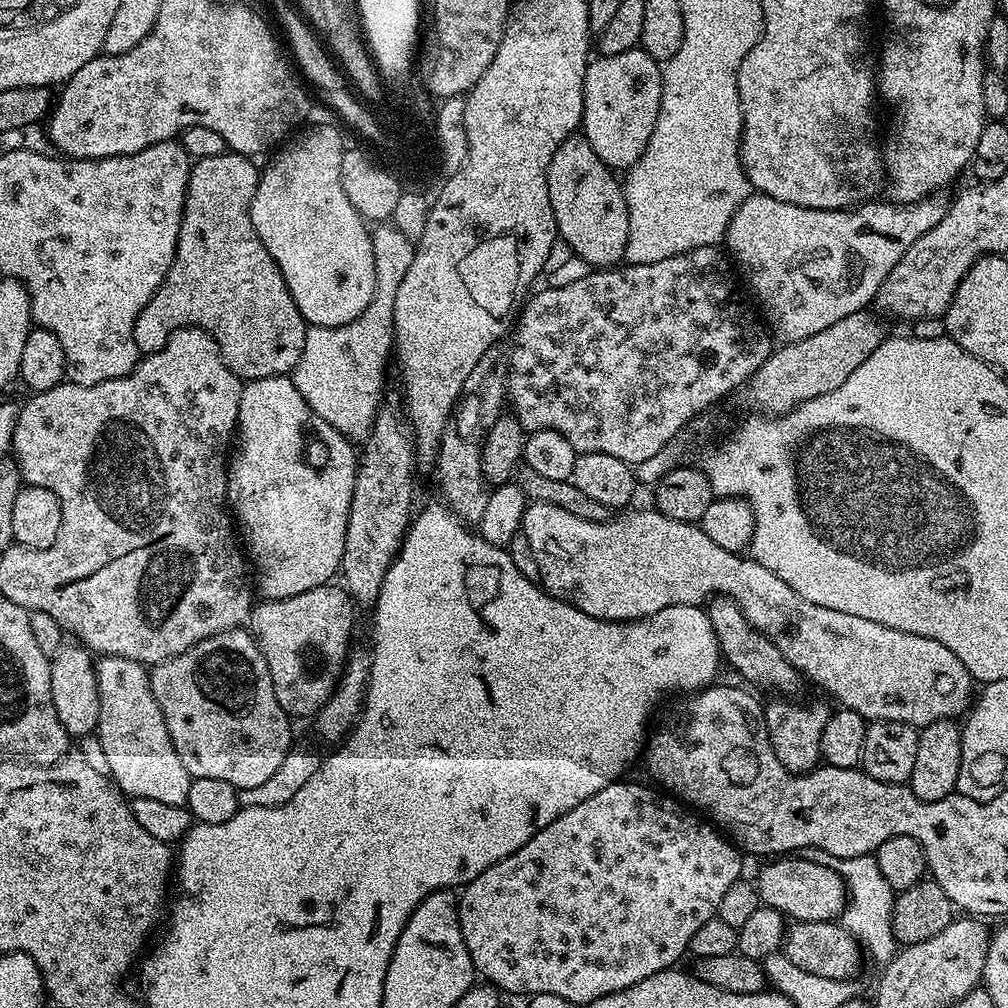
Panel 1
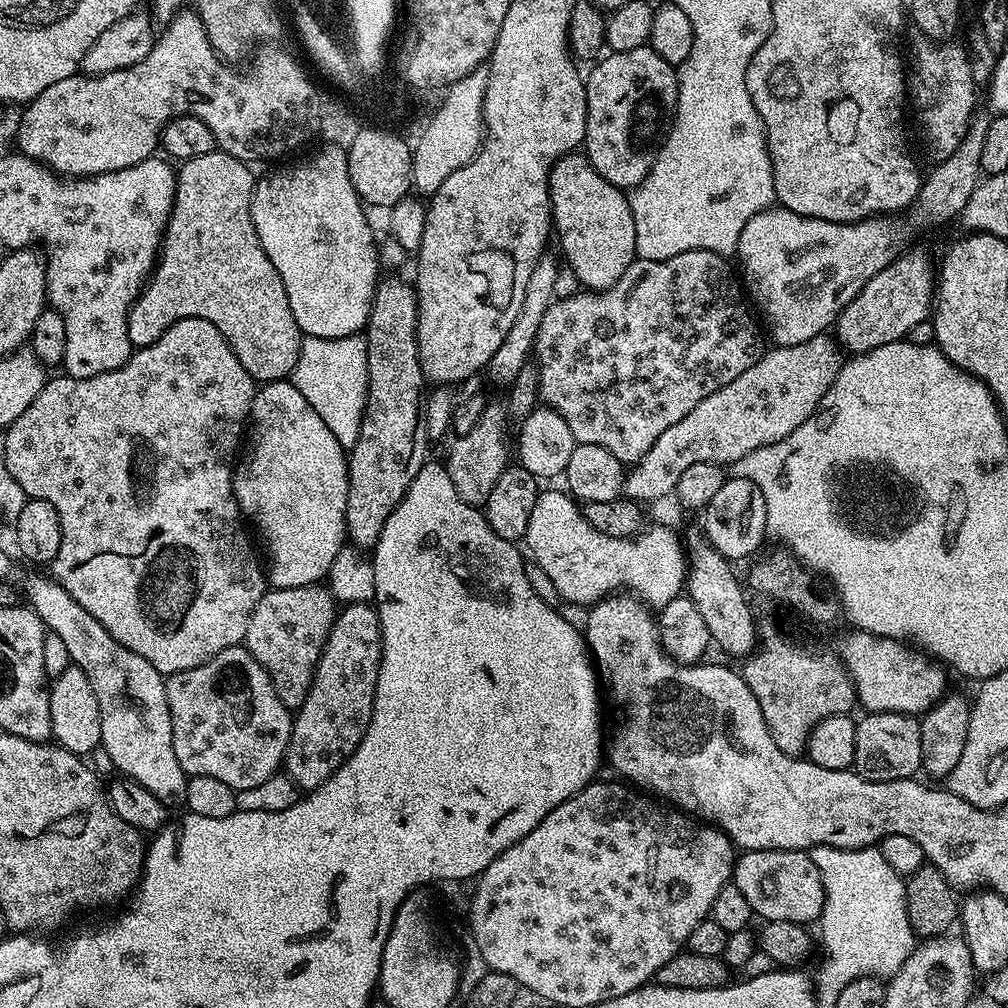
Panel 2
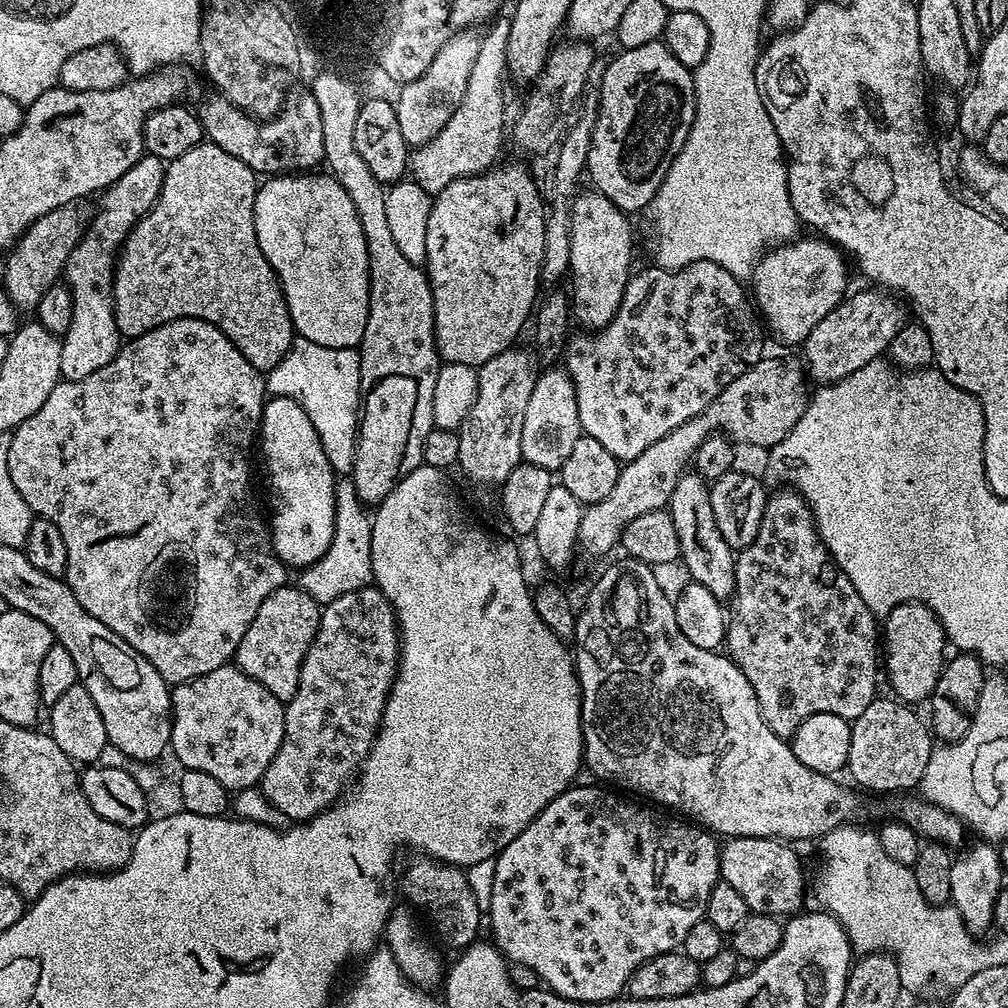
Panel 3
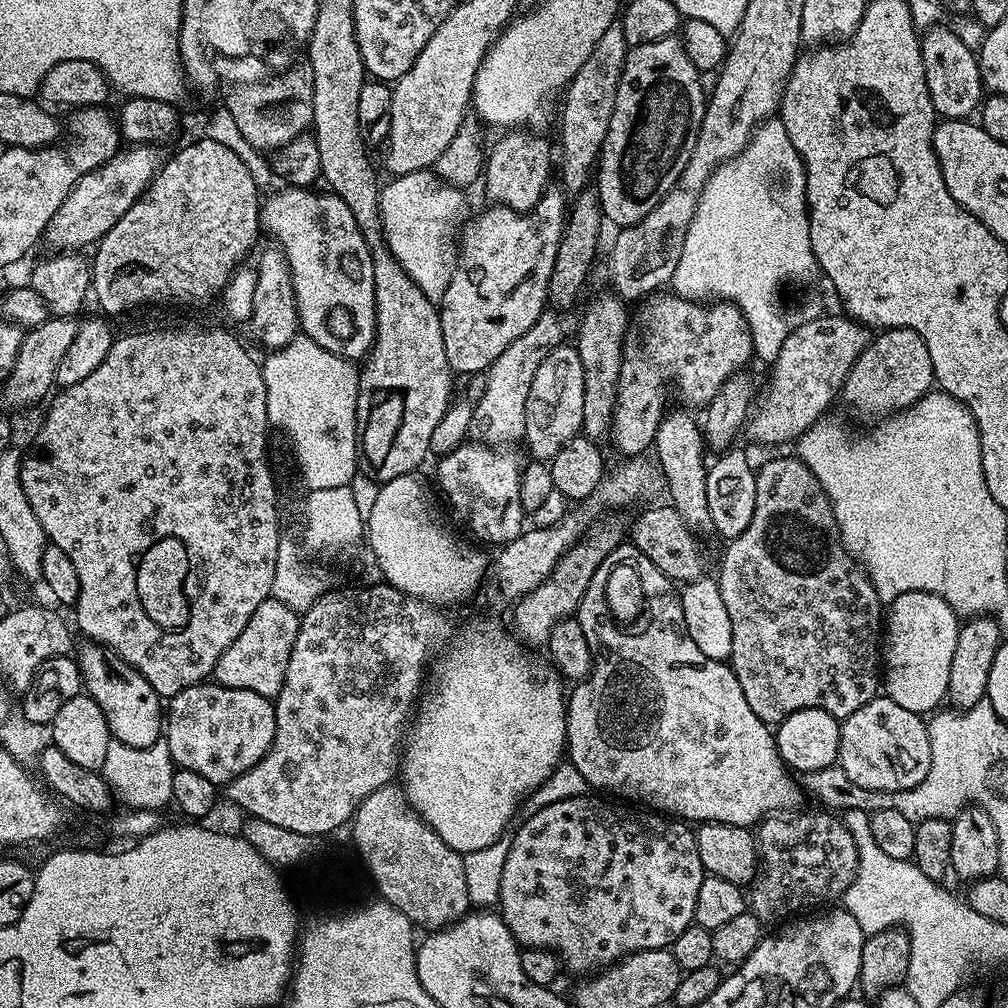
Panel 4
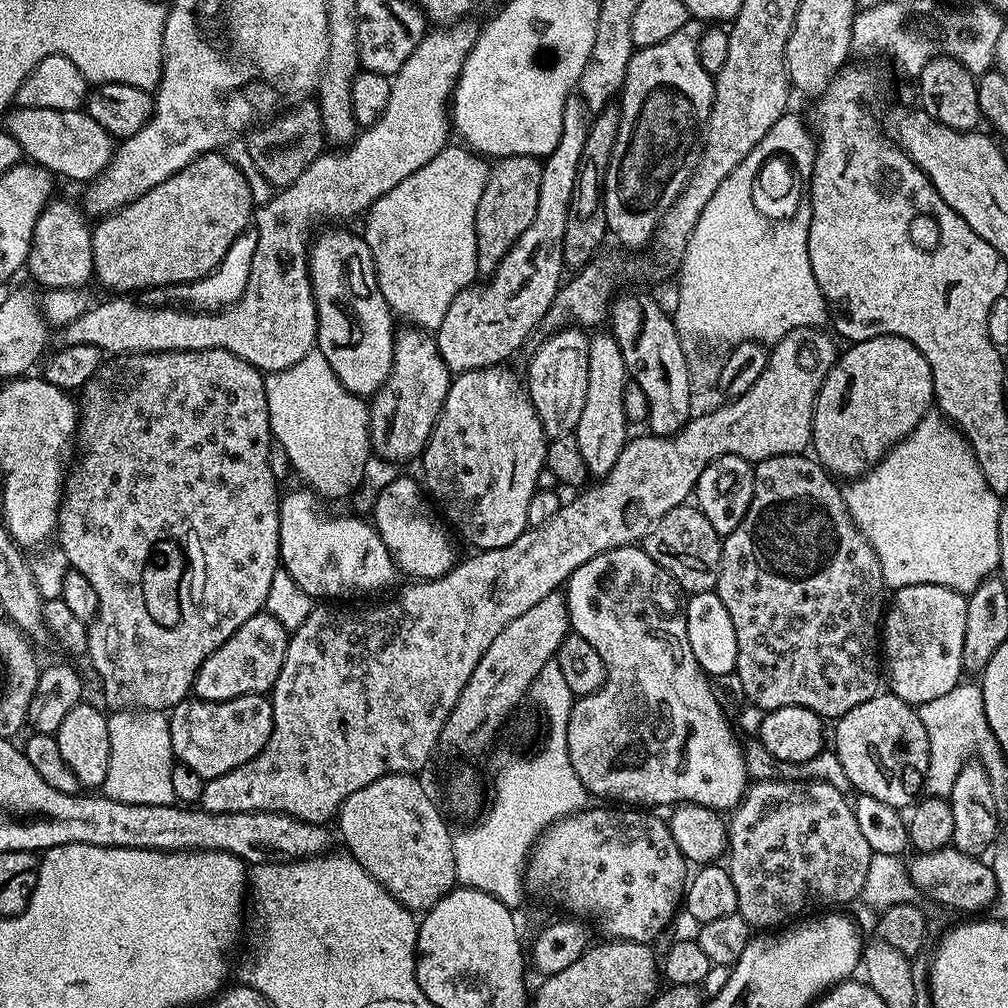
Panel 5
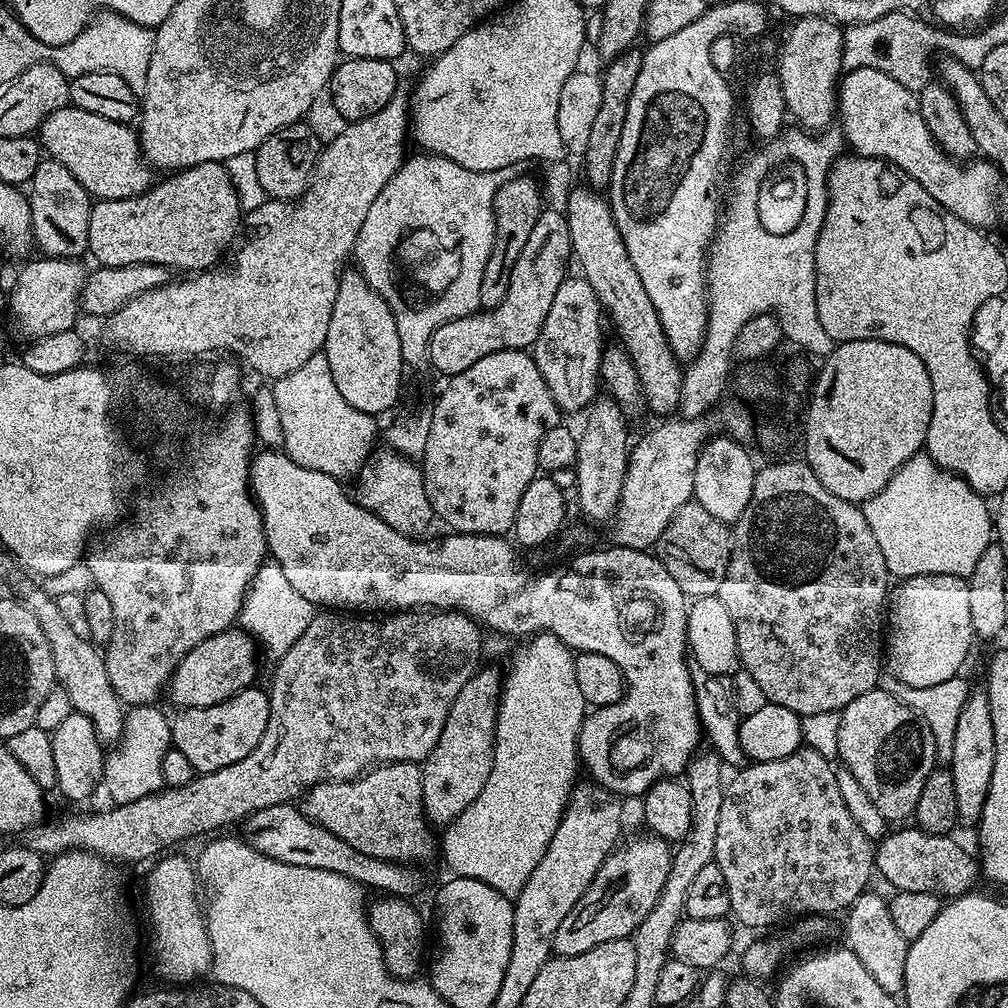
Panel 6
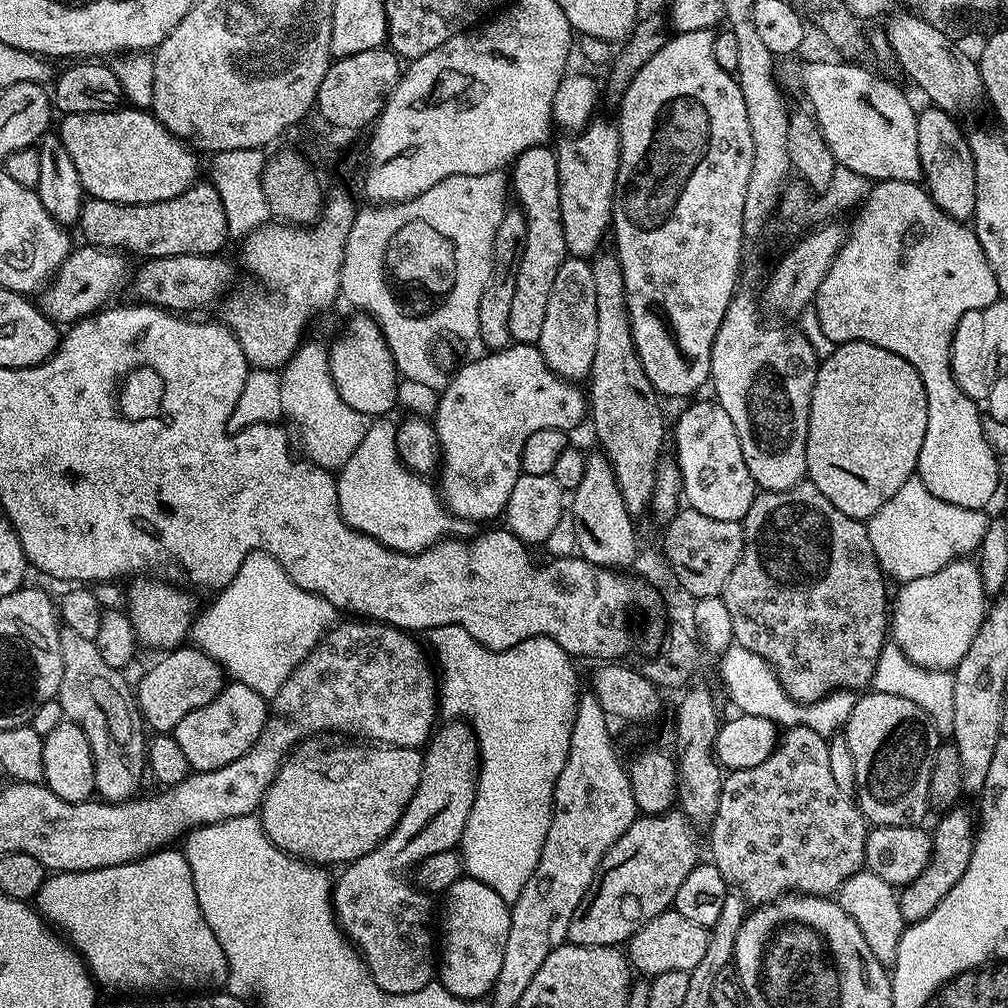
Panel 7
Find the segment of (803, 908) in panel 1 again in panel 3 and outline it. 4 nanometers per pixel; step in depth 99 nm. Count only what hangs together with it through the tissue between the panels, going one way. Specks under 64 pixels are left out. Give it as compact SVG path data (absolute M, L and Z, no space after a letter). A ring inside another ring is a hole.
M734 836L720 844L720 879L730 882L741 898L746 898L749 913L791 918L805 907L804 868L791 843L775 838Z

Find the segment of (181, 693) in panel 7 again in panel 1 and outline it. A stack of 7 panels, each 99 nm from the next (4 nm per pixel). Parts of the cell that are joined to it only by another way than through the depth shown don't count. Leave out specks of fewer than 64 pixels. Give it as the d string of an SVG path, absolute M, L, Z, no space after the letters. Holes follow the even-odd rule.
M336 582L314 586L314 590L294 594L294 598L261 599L253 607L247 627L262 658L266 658L278 706L289 717L315 717L332 697L353 647L352 608L352 597Z

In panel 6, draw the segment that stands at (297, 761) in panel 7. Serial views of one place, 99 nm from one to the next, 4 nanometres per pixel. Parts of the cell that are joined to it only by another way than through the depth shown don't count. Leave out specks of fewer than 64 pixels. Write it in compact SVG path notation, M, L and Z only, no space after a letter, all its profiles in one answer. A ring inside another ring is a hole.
M382 764L355 780L316 784L303 800L304 815L362 854L397 862L424 862L420 860L430 859L432 851L437 851L437 837L432 837L433 829L424 814L420 764Z

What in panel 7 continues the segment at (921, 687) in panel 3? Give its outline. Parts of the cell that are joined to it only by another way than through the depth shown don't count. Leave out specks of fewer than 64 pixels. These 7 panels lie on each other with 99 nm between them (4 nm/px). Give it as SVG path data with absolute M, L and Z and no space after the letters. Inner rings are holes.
M972 558L951 560L942 570L930 574L926 578L905 580L894 592L890 604L890 640L897 644L906 654L910 662L923 668L946 672L954 670L958 662L962 662L962 654L970 650L970 642L974 642L974 634L978 634L978 626L982 626L990 603L984 590L979 563Z

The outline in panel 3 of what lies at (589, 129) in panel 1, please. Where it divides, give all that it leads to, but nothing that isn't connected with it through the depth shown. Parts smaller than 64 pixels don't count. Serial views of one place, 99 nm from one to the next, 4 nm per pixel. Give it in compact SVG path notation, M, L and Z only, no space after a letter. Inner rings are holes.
M660 40L646 42L646 46L626 48L617 51L617 53L617 56L609 62L604 70L604 74L600 78L600 92L598 91L598 107L596 109L596 128L592 131L592 149L588 155L586 176L589 181L592 179L596 183L593 184L595 191L601 192L606 198L610 198L610 202L614 202L623 212L635 214L636 211L636 213L639 213L647 208L648 203L654 198L654 194L658 194L658 186L662 186L662 182L666 178L674 158L680 153L686 138L690 134L690 126L694 122L694 114L696 113L694 78L692 77L693 69L682 66L682 62L678 62L678 58L674 58L674 54L670 54L668 47Z

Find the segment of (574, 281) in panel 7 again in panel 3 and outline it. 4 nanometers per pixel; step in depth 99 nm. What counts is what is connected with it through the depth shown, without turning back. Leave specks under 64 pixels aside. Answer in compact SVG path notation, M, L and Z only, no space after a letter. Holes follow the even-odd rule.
M560 366L541 371L536 377L530 402L526 402L526 419L522 421L522 460L534 466L559 470L580 435L578 402L572 379Z

